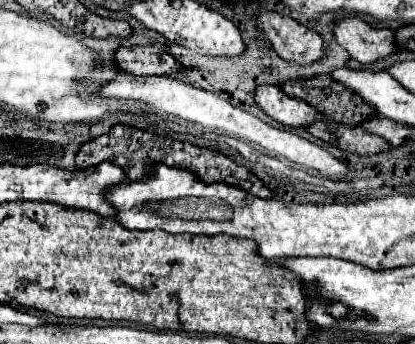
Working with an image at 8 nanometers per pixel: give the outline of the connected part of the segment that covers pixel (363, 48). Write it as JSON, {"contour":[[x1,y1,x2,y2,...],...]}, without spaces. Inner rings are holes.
{"contour":[[347,18,337,22,335,40,349,52,349,56,361,64,373,64,379,58,387,58,399,50,393,30,375,30,359,18]]}

